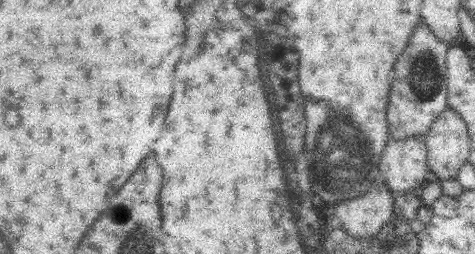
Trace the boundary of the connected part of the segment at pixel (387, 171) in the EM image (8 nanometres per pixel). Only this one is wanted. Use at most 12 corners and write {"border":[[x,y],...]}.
{"border":[[389,135],[379,179],[393,195],[427,183],[425,141]]}

